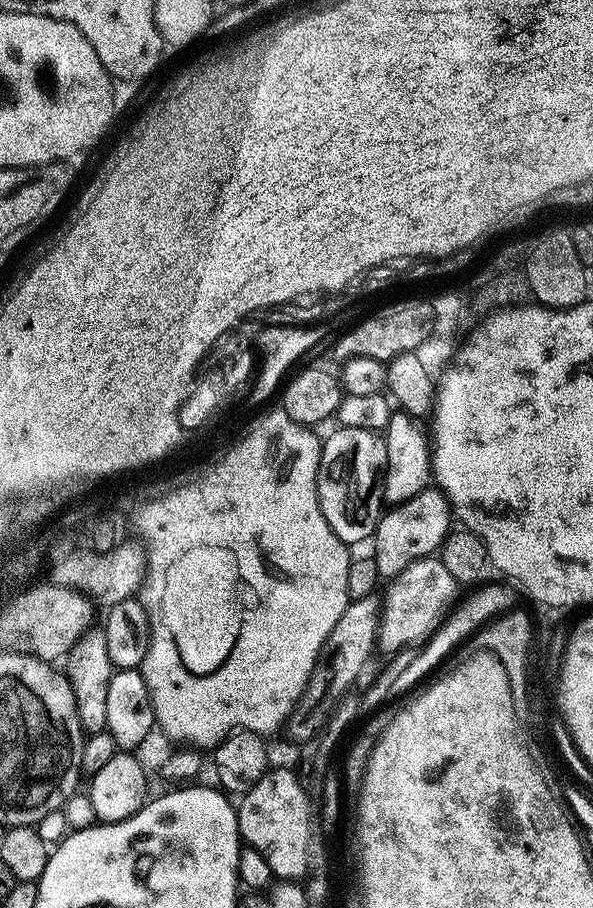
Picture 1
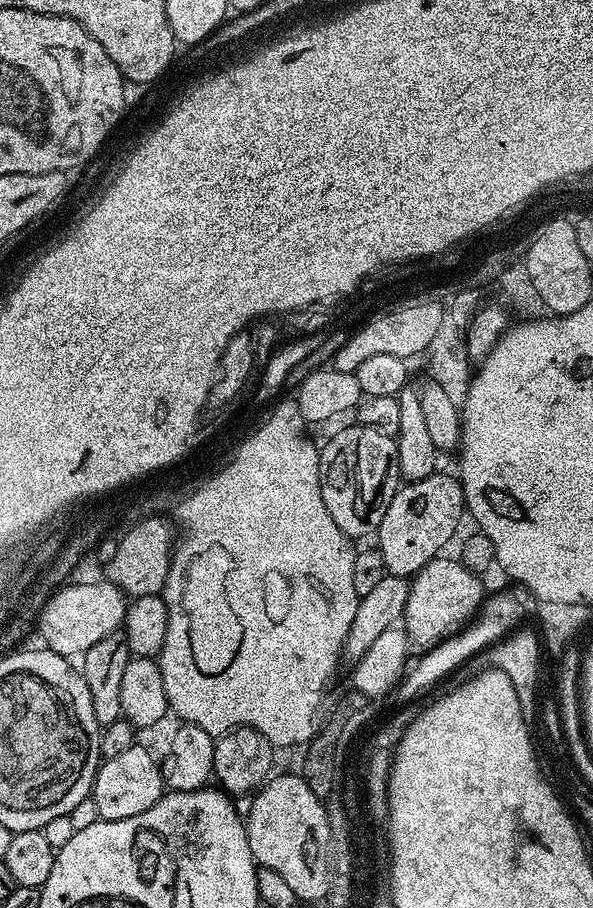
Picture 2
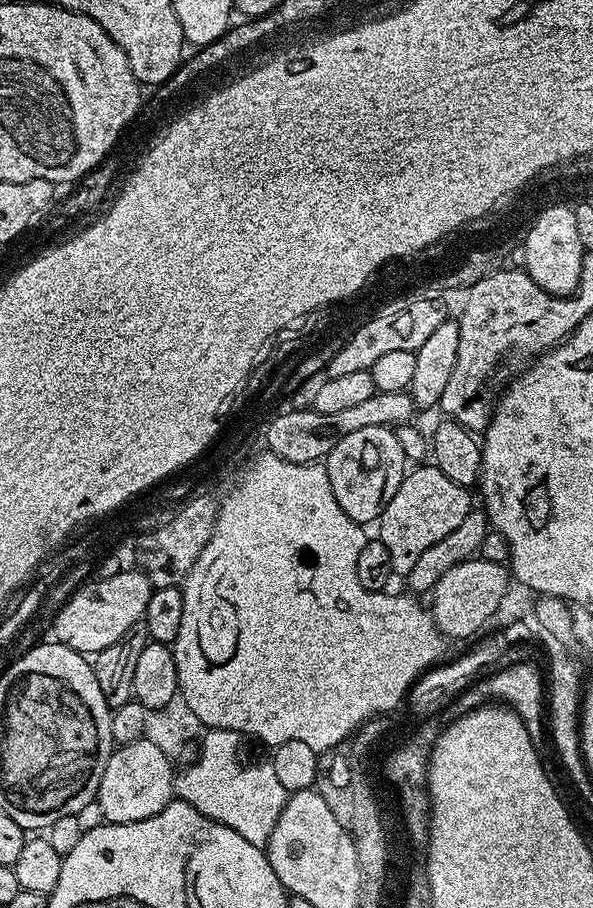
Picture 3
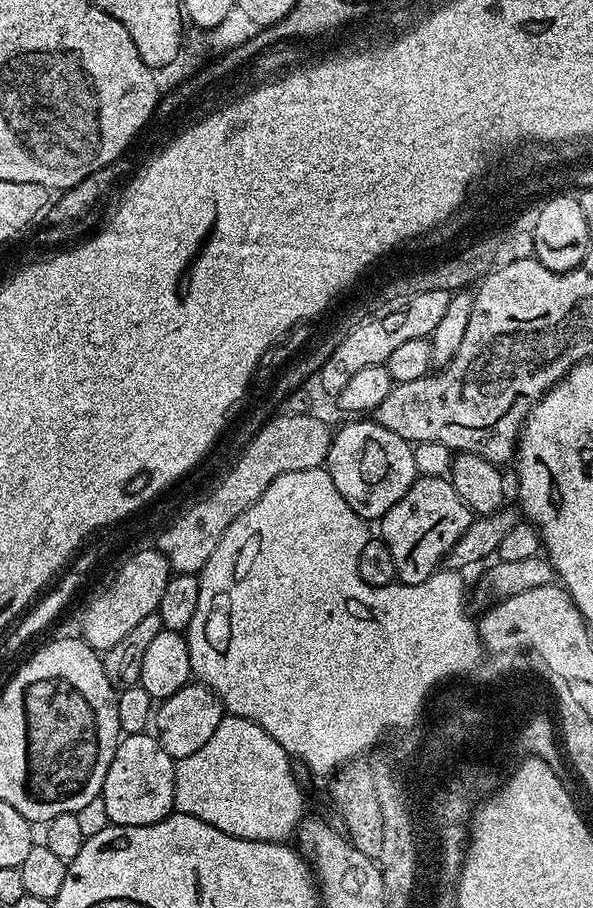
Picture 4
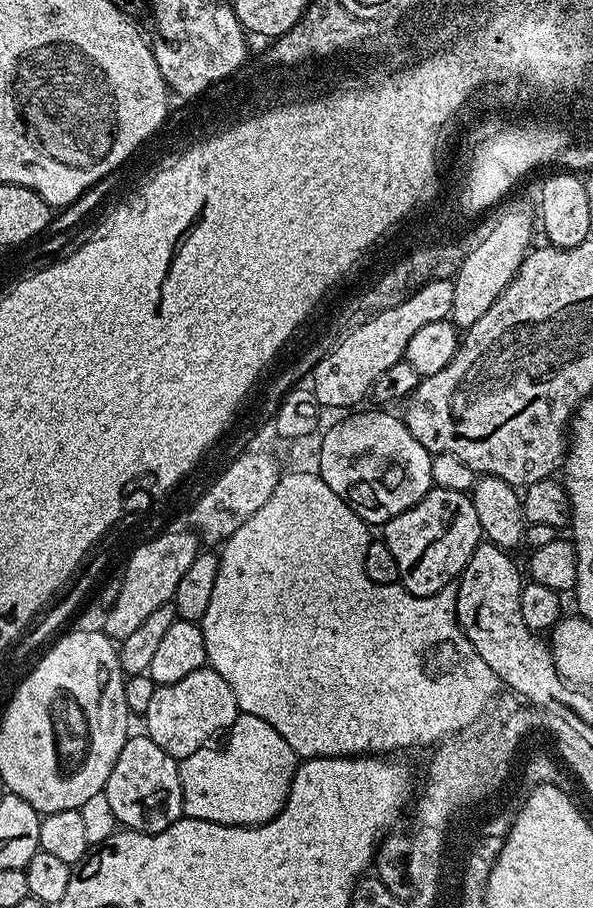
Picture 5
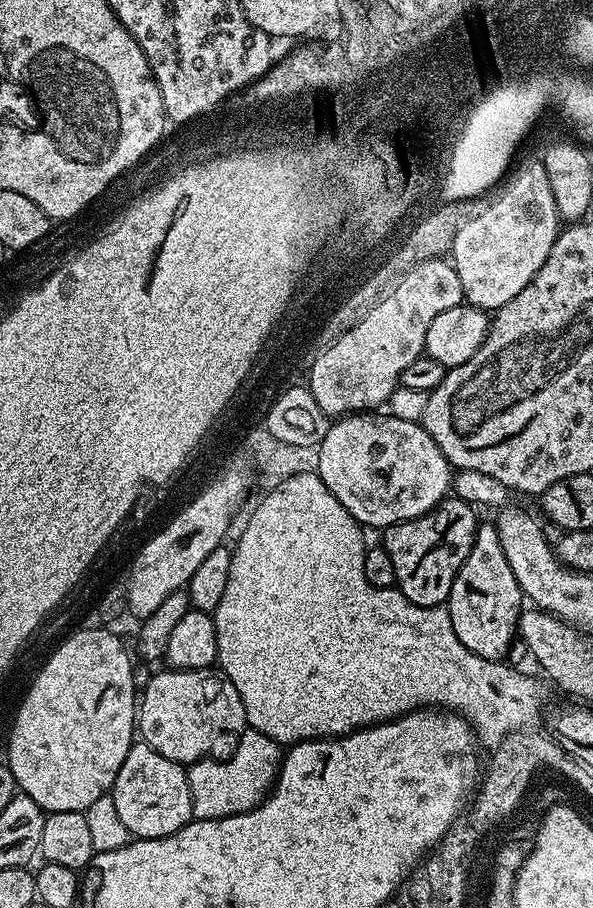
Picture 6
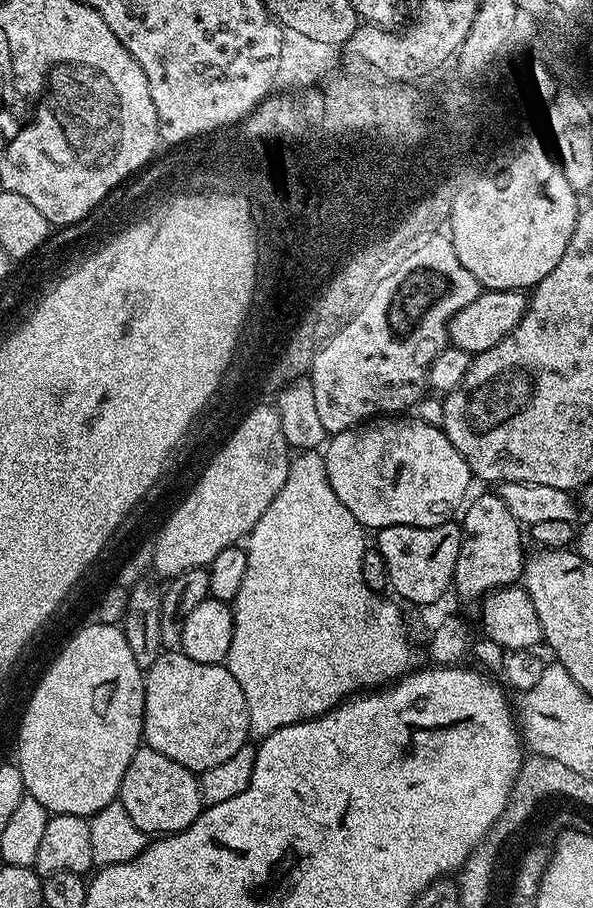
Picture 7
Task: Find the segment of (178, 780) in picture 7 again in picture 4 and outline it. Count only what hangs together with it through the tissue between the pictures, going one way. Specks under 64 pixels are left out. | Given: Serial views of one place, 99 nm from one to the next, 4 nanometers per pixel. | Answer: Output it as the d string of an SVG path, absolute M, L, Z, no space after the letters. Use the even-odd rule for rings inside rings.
M139 732L133 736L124 736L116 745L116 753L110 762L110 770L106 770L106 778L100 791L100 796L106 806L109 825L146 826L166 819L174 808L175 766L176 760L163 749L155 735Z

